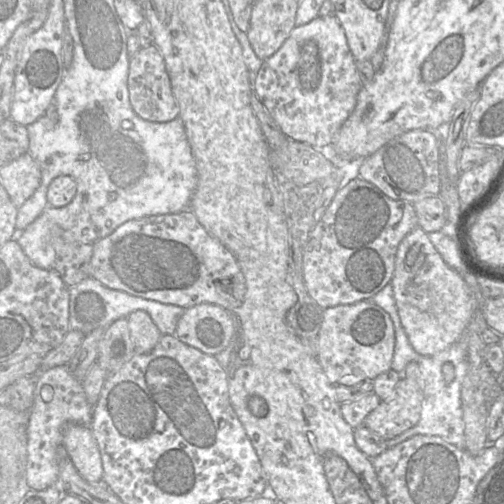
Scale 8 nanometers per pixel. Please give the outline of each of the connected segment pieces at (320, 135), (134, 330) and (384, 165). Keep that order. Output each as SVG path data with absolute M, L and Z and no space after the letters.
M334 15L323 16L323 17L318 16L317 18L315 18L314 20L303 26L298 26L293 28L289 37L283 43L281 48L270 58L263 61L262 66L258 71L258 73L252 76L253 76L253 91L255 92L259 100L262 102L262 104L265 106L270 116L279 126L283 134L289 139L309 144L315 149L319 149L333 142L336 134L338 133L344 122L353 112L356 106L358 93L362 86L360 81L360 76L356 67L356 60L348 46L345 31L341 26L341 24L339 23L338 19Z
M137 310L127 320L135 354L150 353L162 336L151 317L146 312Z
M414 129L407 131L364 158L359 168L359 177L375 185L393 200L412 204L428 197L439 196L439 138L432 130Z

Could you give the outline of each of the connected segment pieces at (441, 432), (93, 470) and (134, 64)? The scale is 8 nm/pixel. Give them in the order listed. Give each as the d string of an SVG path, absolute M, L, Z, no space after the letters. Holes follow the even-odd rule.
M388 283L372 298L372 302L381 307L391 318L394 333L395 346L391 363L391 369L399 374L403 374L406 365L409 362L416 362L420 368L423 377L423 401L420 419L412 428L403 433L385 440L386 449L392 448L401 442L413 437L414 435L439 436L446 442L456 446L459 449L465 448L465 423L462 418L461 407L461 386L463 379L468 371L467 360L467 337L463 336L450 347L431 356L423 356L414 351L410 345L407 335L402 327L396 303L394 299L393 287ZM444 363L451 363L454 367L454 379L451 383L446 383L442 374L442 366Z
M68 422L63 426L63 446L78 473L90 483L103 478L101 454L89 426Z
M157 46L141 48L129 59L127 88L130 105L141 119L150 122L169 122L179 117L179 106L172 92L166 64Z

